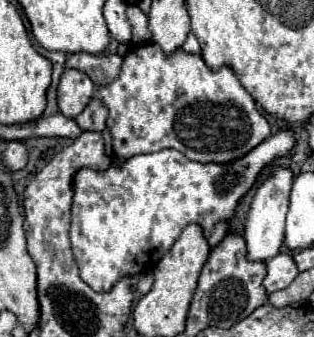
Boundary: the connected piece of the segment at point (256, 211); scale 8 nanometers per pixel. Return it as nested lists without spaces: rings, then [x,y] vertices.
[[[276,168],[274,174],[258,188],[244,228],[244,240],[246,240],[246,258],[250,262],[268,262],[268,258],[274,258],[282,244],[284,244],[284,218],[288,212],[288,196],[292,188],[292,170],[290,168]]]

